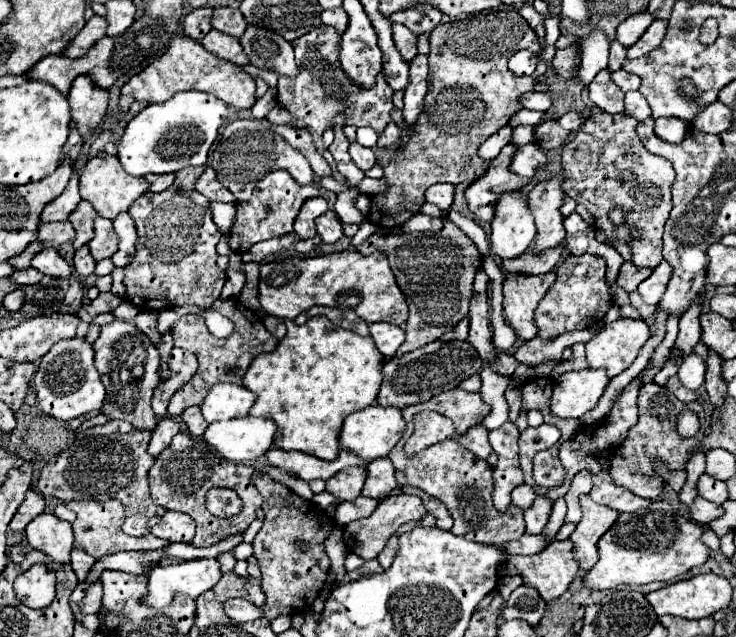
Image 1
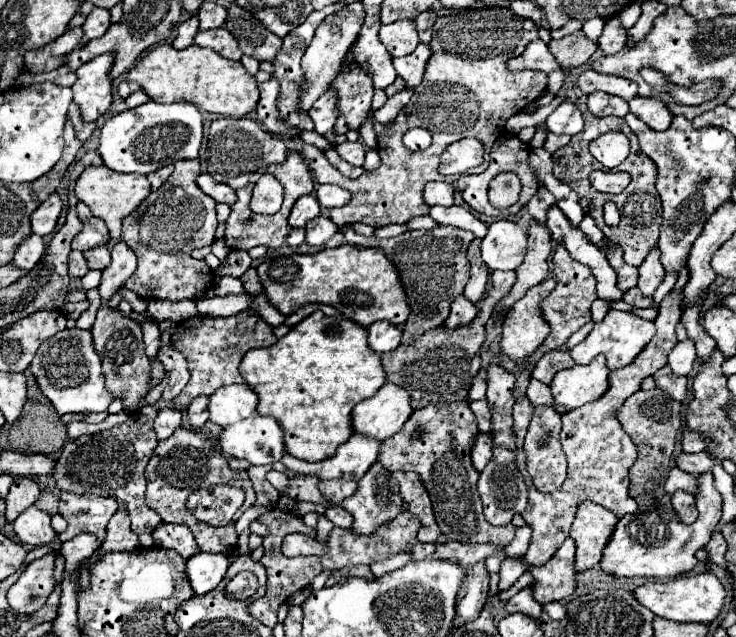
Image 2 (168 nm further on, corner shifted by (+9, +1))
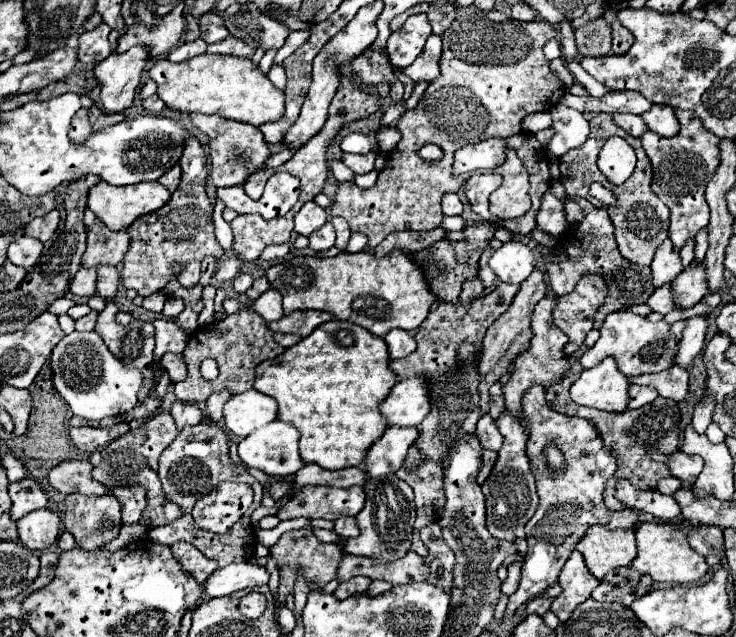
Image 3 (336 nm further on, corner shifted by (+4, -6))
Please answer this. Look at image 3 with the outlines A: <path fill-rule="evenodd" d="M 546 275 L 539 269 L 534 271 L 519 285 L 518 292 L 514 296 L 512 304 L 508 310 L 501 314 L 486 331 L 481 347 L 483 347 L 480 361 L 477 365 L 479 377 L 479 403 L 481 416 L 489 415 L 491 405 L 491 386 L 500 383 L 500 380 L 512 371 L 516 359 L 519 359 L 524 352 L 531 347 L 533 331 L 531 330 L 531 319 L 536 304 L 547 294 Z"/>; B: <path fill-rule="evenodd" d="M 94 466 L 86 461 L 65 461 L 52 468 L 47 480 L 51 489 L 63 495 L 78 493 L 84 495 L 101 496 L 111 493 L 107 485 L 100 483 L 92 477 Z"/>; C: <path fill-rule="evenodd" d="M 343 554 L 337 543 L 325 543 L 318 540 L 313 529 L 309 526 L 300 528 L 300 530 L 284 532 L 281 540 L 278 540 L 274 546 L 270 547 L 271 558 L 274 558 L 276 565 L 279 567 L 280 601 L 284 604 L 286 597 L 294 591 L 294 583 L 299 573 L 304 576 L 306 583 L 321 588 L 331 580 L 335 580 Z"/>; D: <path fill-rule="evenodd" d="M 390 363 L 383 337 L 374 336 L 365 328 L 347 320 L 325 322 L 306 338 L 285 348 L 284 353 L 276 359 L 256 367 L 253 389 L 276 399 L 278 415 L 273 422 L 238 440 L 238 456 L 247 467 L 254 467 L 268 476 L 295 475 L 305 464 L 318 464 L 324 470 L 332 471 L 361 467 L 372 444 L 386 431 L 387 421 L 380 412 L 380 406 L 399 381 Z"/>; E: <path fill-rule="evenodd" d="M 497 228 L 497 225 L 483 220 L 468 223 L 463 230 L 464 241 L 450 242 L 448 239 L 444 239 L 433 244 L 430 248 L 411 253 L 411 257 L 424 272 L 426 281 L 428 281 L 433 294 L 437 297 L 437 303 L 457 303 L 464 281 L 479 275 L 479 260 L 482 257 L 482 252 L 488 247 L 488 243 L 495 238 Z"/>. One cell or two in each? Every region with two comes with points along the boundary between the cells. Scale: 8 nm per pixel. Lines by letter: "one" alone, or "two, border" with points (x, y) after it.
A: one
B: one
C: one
D: two, border (277, 419), (279, 418), (291, 423), (298, 430), (300, 434), (298, 453), (305, 463)
E: one

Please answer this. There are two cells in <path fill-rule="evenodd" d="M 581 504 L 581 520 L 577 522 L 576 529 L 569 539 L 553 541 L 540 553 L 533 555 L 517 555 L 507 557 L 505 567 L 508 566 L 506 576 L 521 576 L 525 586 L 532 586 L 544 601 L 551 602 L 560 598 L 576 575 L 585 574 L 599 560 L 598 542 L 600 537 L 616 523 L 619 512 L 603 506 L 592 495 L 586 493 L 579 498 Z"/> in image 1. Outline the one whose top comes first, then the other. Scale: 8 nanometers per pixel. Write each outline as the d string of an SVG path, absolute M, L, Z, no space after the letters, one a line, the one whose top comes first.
M586 493L579 498L581 520L569 536L574 546L574 557L578 561L580 574L585 574L599 560L598 542L600 537L616 523L619 512L603 506L592 495Z
M572 540L553 541L540 553L533 555L517 555L507 557L505 567L508 566L506 576L521 576L525 586L532 586L536 589L537 594L544 601L551 602L556 598L560 598L568 586L573 582L576 575L580 574L578 561L573 554L574 546Z

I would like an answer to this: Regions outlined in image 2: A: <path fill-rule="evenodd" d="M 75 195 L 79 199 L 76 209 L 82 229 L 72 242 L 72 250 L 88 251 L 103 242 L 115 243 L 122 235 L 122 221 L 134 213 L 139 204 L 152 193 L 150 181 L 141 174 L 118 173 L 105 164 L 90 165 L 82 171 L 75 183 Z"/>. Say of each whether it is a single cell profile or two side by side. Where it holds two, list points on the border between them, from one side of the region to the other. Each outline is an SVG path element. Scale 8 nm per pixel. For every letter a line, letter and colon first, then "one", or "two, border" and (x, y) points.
A: two, border (79, 202), (81, 201), (102, 220), (110, 238)

